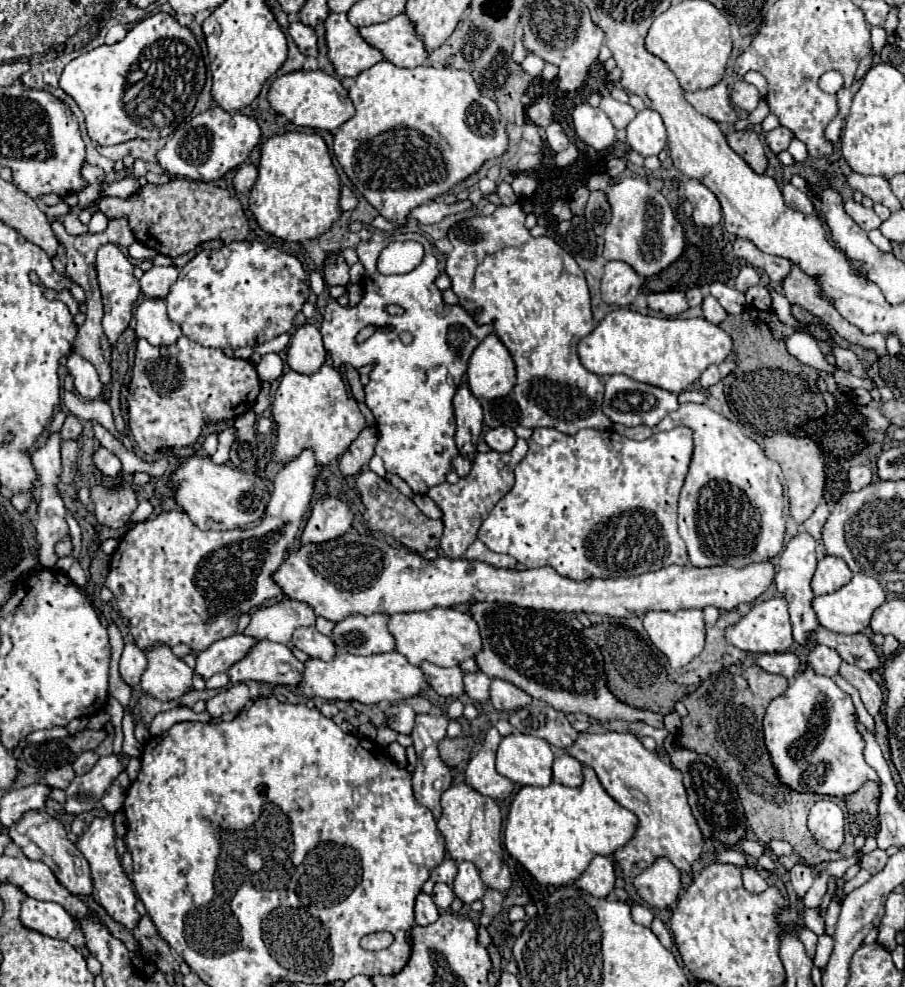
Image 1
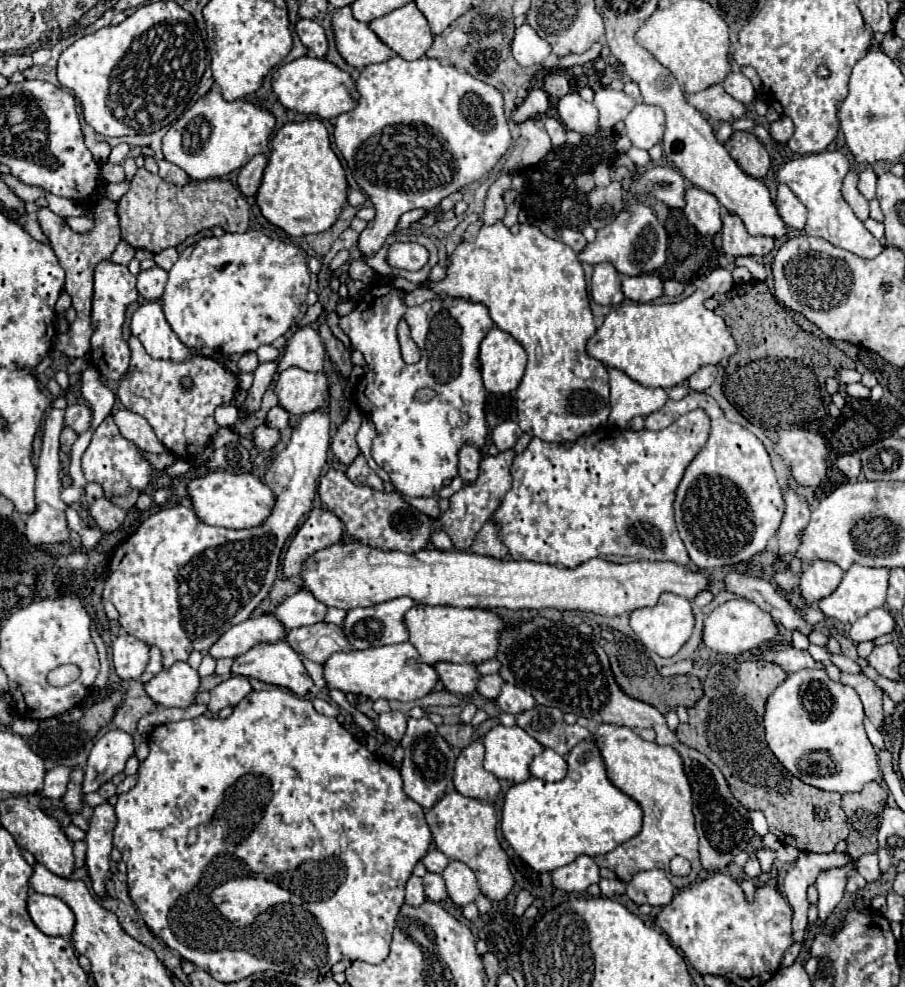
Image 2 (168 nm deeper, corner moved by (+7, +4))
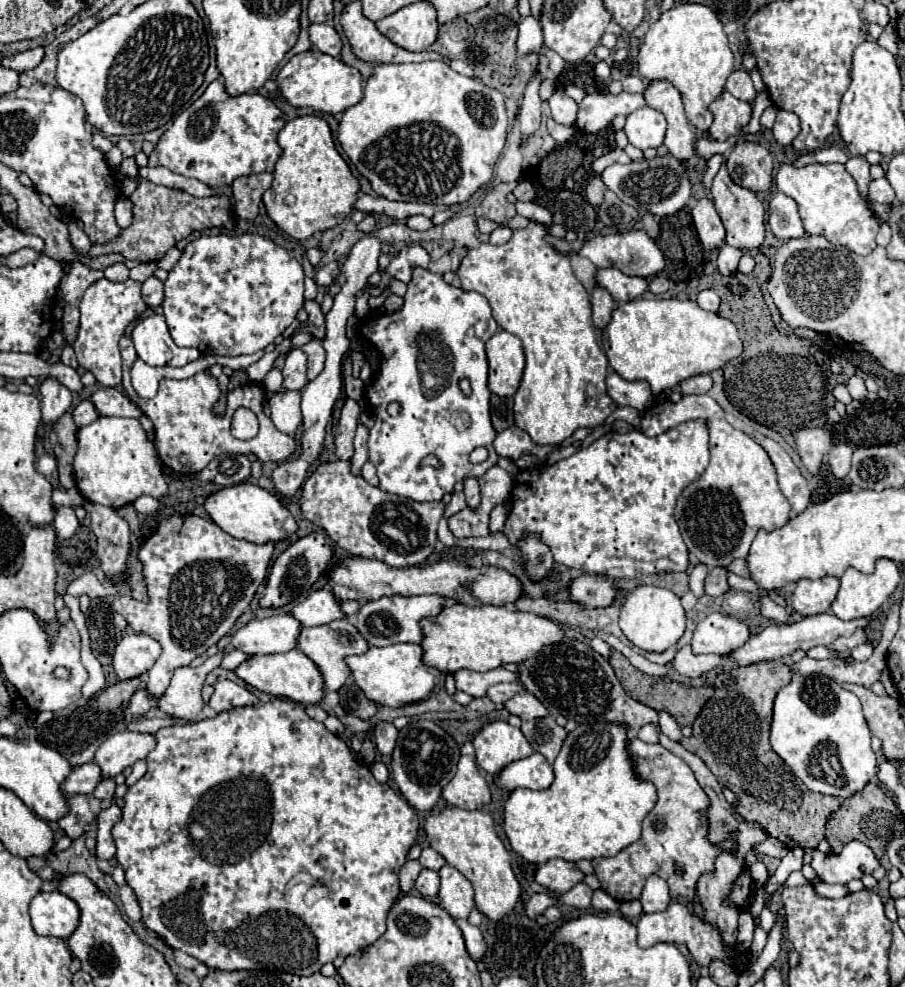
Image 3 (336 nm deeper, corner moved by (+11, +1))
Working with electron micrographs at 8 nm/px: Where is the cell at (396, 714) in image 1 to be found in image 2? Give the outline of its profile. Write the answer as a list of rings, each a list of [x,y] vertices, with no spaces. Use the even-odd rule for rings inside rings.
[[[385,712],[379,716],[377,726],[383,734],[389,734],[391,740],[399,742],[407,730],[407,716],[403,712]]]

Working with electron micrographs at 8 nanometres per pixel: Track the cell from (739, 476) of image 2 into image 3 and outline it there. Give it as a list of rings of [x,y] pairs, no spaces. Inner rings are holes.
[[[683,395],[681,401],[655,403],[645,409],[641,431],[649,437],[665,433],[689,419],[703,419],[709,429],[711,461],[705,473],[693,481],[677,499],[675,517],[689,553],[707,567],[727,567],[733,559],[745,559],[759,529],[783,527],[791,507],[777,485],[775,467],[767,451],[743,431],[731,427],[725,411],[709,395]]]

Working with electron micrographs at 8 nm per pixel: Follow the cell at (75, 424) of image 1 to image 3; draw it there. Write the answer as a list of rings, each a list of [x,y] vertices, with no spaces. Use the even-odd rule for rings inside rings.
[[[81,401],[75,409],[73,409],[73,421],[77,427],[83,427],[83,425],[89,425],[93,423],[95,419],[99,417],[95,405],[91,401]]]

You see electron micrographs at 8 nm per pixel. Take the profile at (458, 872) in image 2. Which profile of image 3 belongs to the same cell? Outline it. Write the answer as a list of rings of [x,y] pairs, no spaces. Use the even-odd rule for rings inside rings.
[[[443,865],[439,877],[441,877],[441,885],[439,885],[441,907],[453,919],[467,919],[469,911],[475,907],[471,883],[451,865]]]

